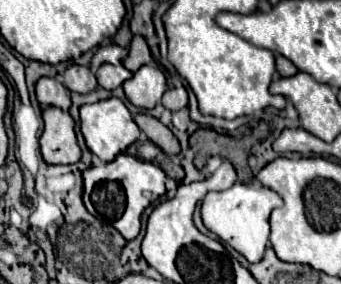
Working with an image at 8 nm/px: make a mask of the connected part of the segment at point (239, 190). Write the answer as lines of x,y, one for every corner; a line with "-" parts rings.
234,183
230,189
212,191
202,201
202,221
204,225
216,233
224,243
242,253
250,263
258,263
269,247
270,215
272,209
282,205
282,197
272,189
262,185
244,185

